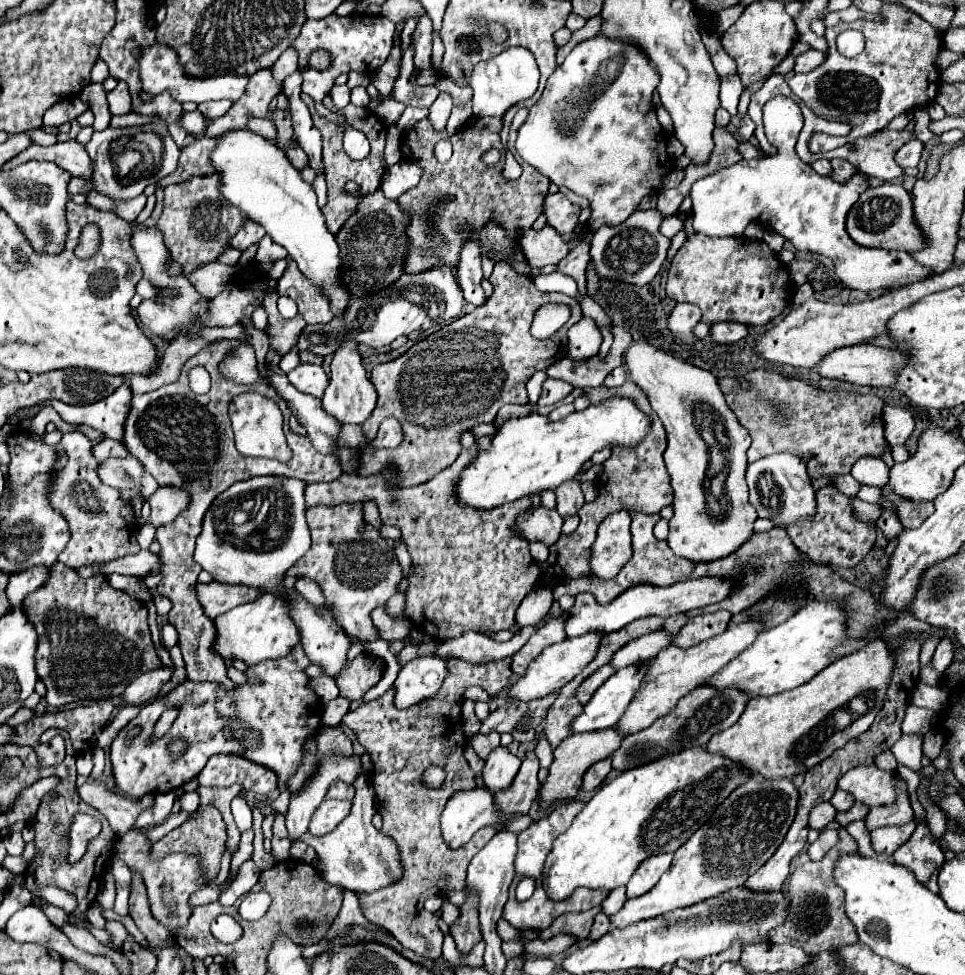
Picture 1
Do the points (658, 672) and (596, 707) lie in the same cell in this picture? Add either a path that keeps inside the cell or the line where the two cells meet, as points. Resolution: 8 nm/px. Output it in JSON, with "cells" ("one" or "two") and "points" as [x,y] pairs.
{"cells":"two","points":[[614,727],[633,701],[633,696],[636,696],[641,682],[645,679],[645,674],[649,671],[649,664]]}

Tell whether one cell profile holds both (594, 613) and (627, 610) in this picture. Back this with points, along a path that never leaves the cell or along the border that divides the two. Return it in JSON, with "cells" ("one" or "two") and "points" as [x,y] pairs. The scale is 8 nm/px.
{"cells":"one","points":[[611,616]]}

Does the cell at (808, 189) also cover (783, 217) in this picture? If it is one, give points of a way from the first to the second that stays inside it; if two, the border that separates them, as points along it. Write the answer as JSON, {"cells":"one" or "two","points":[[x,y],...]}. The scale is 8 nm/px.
{"cells":"one","points":[[787,204]]}

